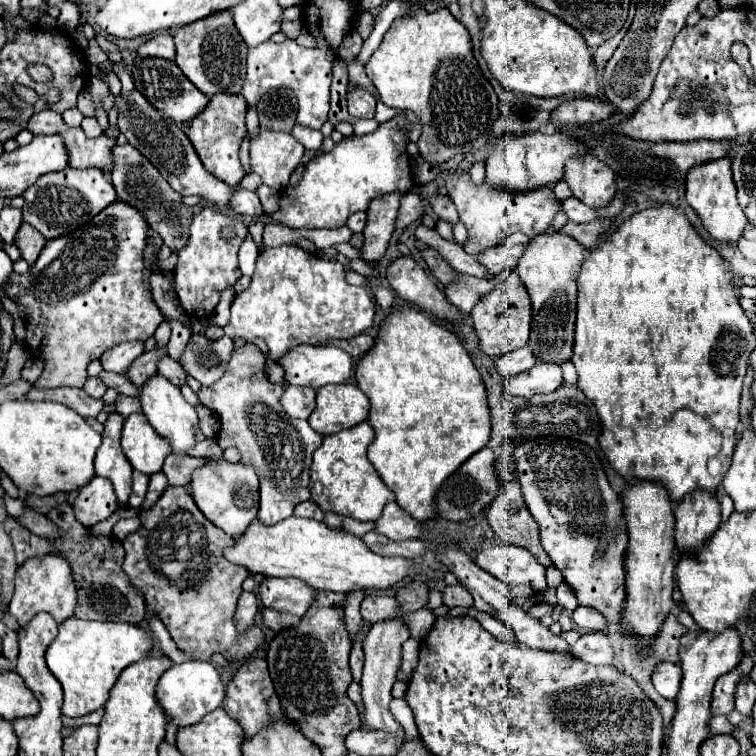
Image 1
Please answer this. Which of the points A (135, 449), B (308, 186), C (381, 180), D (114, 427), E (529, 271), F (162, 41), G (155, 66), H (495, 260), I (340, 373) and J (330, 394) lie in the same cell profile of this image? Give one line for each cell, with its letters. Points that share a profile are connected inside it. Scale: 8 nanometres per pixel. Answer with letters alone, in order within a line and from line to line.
A
B C
D
E
F
G
H
I
J

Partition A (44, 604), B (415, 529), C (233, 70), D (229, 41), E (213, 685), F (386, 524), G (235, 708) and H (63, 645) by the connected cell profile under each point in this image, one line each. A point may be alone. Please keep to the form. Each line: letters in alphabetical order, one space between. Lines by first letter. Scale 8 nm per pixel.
A
B F
C D
E
G
H

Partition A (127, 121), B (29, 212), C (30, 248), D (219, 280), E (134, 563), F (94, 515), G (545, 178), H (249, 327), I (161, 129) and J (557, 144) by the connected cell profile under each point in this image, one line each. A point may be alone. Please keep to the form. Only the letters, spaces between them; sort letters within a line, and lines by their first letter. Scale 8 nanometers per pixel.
A I
B
C
D
E
F
G J
H

